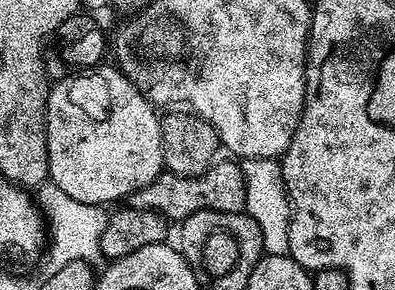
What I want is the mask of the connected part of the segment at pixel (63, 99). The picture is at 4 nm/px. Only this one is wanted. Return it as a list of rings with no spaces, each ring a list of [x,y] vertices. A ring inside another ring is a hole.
[[[101,63],[79,71],[72,71],[61,76],[57,81],[60,82],[57,85],[55,82],[48,91],[48,175],[52,183],[57,184],[62,191],[66,191],[67,195],[78,199],[81,203],[107,206],[108,201],[123,202],[134,191],[144,189],[146,183],[150,183],[159,173],[165,172],[164,156],[162,155],[162,131],[160,130],[161,118],[152,102],[138,91],[136,84],[126,74],[121,73],[115,64]]]

